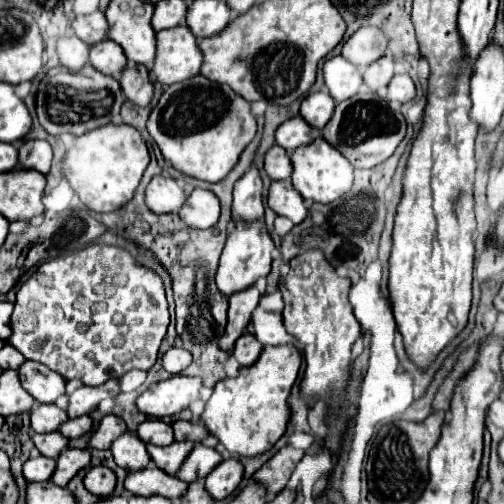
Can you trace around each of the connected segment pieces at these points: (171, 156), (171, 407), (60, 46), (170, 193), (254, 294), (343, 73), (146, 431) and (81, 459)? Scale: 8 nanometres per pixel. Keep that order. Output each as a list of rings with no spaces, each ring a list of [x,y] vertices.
[[[200,74],[168,86],[152,108],[146,126],[162,156],[176,170],[206,182],[220,182],[256,134],[256,118],[250,112],[250,104],[232,88],[214,84]]]
[[[178,374],[148,388],[144,394],[138,396],[136,404],[140,412],[148,416],[154,418],[172,416],[186,410],[194,400],[198,400],[200,388],[202,388],[202,380],[198,376],[192,378]]]
[[[68,34],[68,36],[58,40],[56,52],[58,52],[58,58],[60,58],[62,66],[66,66],[72,72],[78,72],[84,64],[88,64],[90,46],[84,44],[78,36]]]
[[[156,174],[146,186],[146,206],[156,214],[178,212],[184,200],[186,200],[186,192],[170,176]]]
[[[256,286],[236,292],[230,296],[230,308],[228,308],[228,324],[226,324],[226,332],[220,338],[220,350],[230,352],[234,348],[236,338],[246,330],[250,316],[254,312],[254,308],[260,302],[260,292],[256,290]]]
[[[342,56],[328,58],[322,66],[322,72],[324,72],[324,82],[336,102],[352,98],[362,84],[360,70]]]
[[[146,420],[138,426],[138,436],[146,444],[156,444],[156,446],[168,446],[174,442],[172,436],[172,426],[162,422],[162,420]]]
[[[74,448],[64,450],[56,460],[58,466],[52,476],[52,482],[58,486],[66,486],[78,474],[78,470],[90,466],[90,460],[92,460],[90,450],[74,450]]]

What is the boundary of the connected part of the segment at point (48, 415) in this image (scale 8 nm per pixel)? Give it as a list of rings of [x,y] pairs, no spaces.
[[[40,404],[30,412],[34,432],[56,432],[64,420],[68,420],[66,410],[60,410],[56,404]]]

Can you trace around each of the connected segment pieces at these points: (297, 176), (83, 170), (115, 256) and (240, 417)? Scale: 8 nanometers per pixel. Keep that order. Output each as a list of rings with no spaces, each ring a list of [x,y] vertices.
[[[316,138],[312,140],[312,144],[304,144],[304,148],[296,148],[296,152],[290,154],[290,160],[294,166],[292,184],[304,200],[330,204],[352,188],[352,182],[354,182],[352,164],[336,148],[332,148],[324,138]]]
[[[106,124],[74,138],[74,146],[62,160],[62,176],[88,210],[114,212],[134,196],[148,162],[146,142],[136,128],[128,124]]]
[[[90,244],[78,252],[62,254],[44,262],[20,286],[12,314],[12,336],[8,342],[28,356],[26,360],[46,364],[66,380],[82,376],[86,386],[100,386],[130,370],[150,370],[158,358],[168,322],[168,302],[160,276],[136,264],[122,248]]]
[[[294,344],[264,346],[256,364],[242,368],[238,378],[228,378],[216,384],[214,394],[200,416],[206,422],[208,432],[214,434],[230,454],[256,456],[268,452],[286,432],[290,420],[288,396],[298,378],[300,364],[302,356]]]

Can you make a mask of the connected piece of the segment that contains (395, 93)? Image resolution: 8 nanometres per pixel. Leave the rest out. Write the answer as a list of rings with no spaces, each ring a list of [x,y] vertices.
[[[396,74],[390,84],[388,84],[388,100],[392,102],[410,102],[416,96],[416,88],[414,82],[408,74]]]

